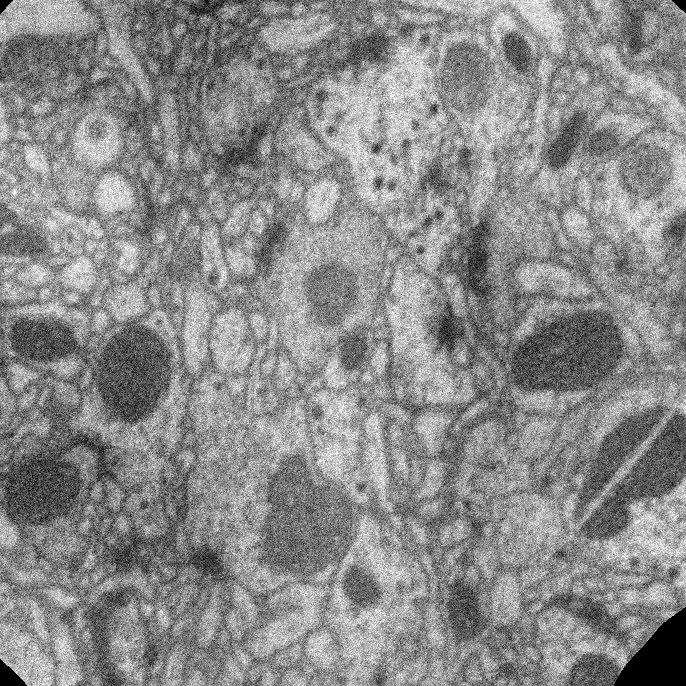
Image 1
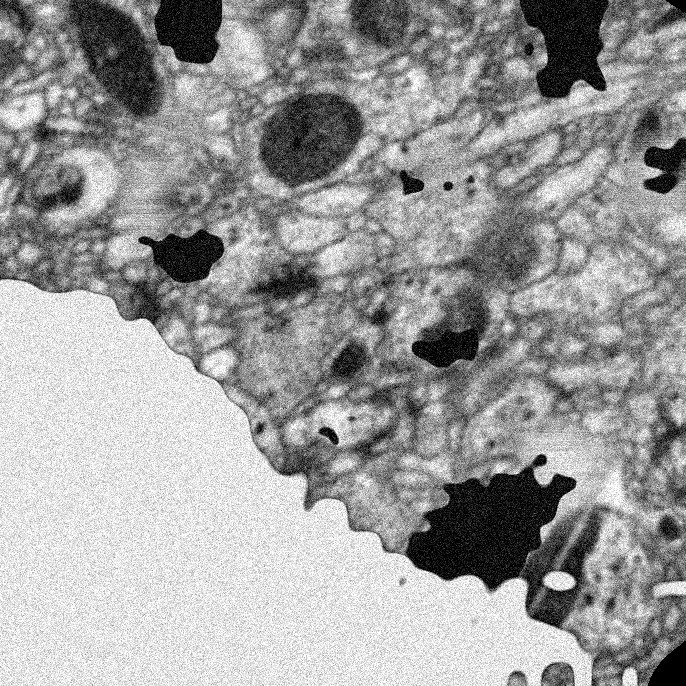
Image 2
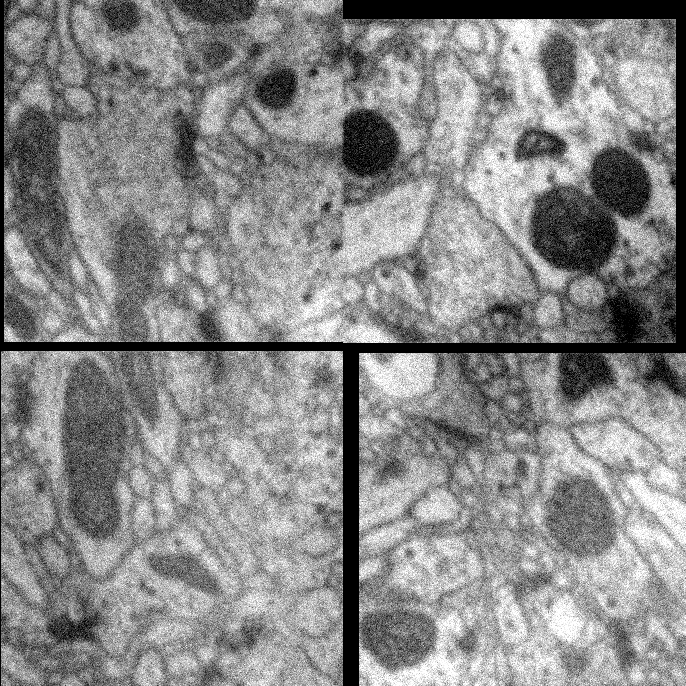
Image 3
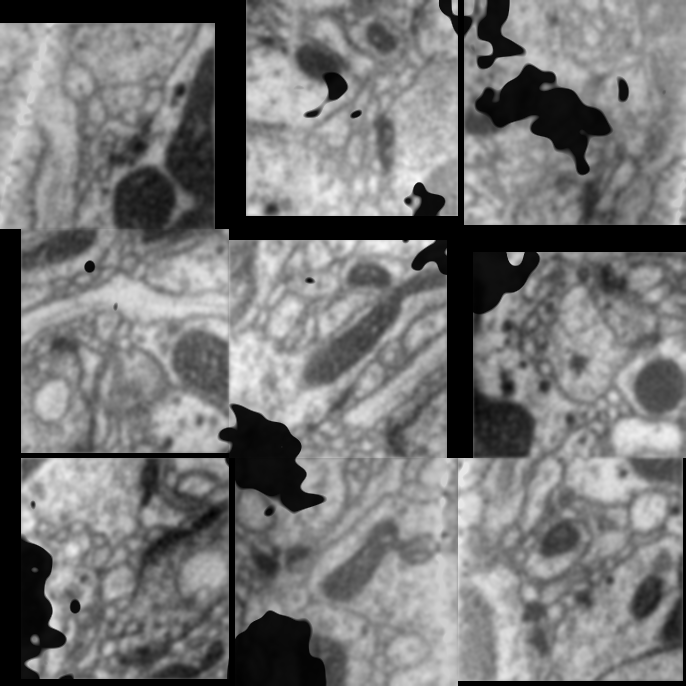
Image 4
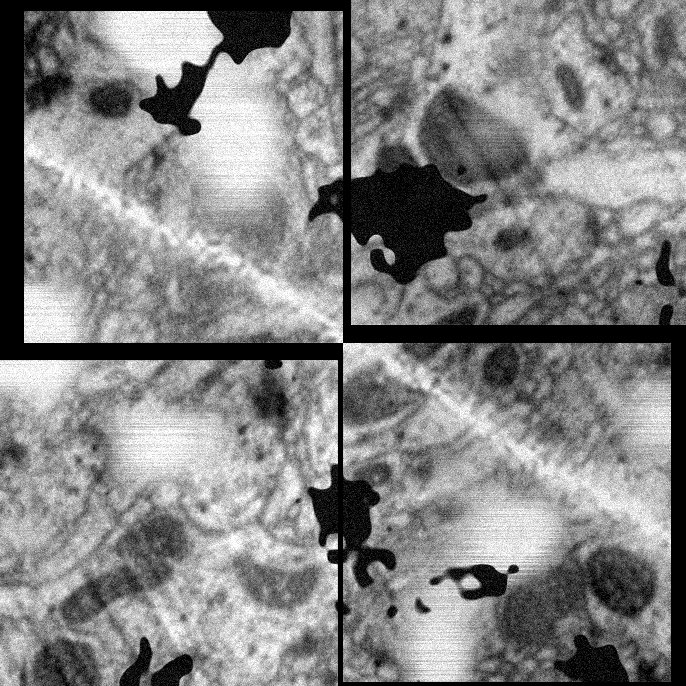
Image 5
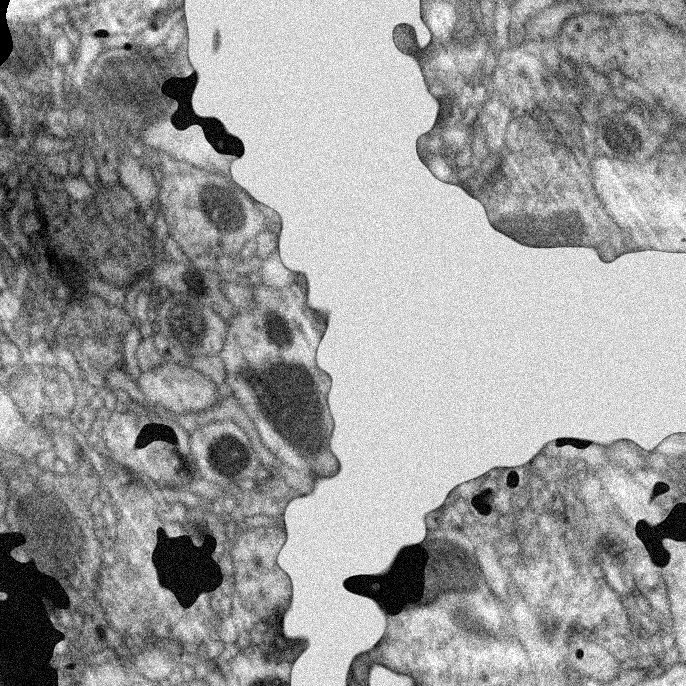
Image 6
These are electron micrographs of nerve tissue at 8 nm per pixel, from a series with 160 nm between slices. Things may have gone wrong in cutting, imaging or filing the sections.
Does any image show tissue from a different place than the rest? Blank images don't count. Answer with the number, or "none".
none

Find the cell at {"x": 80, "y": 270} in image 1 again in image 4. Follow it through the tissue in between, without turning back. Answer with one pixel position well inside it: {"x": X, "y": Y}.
{"x": 212, "y": 266}

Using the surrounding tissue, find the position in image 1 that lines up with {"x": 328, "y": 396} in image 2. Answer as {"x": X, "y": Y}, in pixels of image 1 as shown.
{"x": 388, "y": 312}

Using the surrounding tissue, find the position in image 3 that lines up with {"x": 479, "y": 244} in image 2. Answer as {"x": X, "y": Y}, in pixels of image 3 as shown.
{"x": 71, "y": 505}

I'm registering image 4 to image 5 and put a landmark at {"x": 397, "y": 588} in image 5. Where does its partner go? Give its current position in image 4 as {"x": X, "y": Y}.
{"x": 411, "y": 391}

